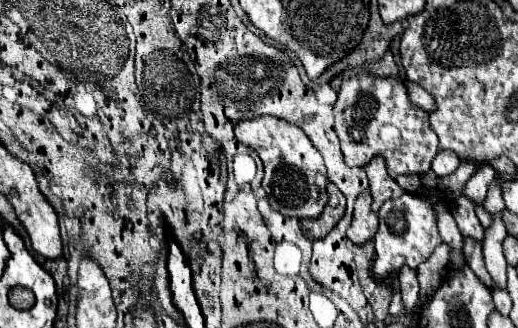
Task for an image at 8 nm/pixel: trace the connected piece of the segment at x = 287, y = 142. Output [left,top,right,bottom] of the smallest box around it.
[234,116,326,218]

